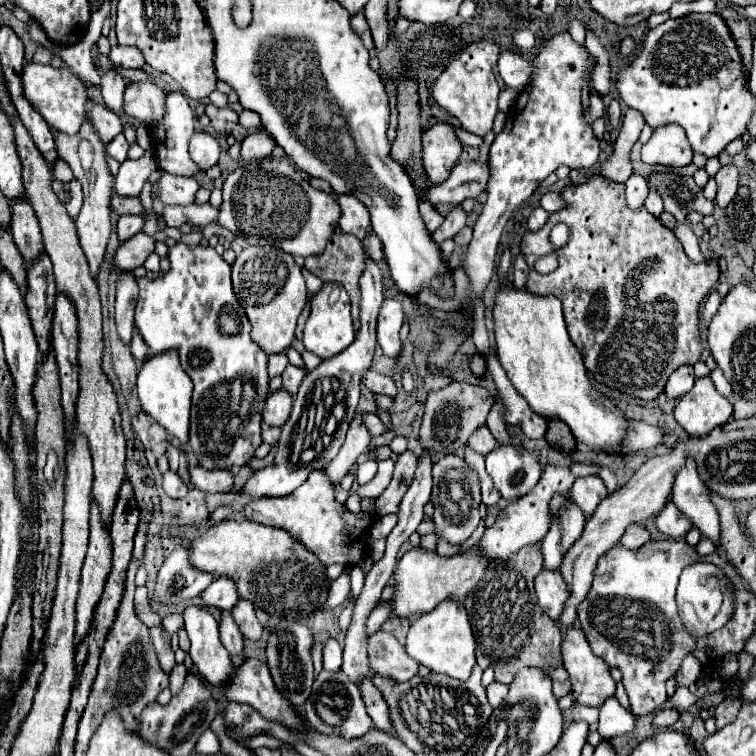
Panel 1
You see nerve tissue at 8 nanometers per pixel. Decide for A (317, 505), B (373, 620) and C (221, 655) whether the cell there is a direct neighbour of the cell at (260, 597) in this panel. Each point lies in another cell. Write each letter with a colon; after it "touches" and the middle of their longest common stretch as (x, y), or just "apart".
A: touches (289, 535)
B: apart
C: apart

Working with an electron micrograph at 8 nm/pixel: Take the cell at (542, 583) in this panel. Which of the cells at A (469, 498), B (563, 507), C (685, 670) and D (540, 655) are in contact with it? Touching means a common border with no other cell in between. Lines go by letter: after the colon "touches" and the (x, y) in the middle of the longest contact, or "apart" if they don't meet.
A: apart
B: touches (551, 569)
C: apart
D: touches (537, 600)

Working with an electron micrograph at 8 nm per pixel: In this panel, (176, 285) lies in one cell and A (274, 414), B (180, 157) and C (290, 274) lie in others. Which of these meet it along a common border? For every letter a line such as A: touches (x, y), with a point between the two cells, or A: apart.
A: touches (263, 407)
B: apart
C: touches (245, 314)

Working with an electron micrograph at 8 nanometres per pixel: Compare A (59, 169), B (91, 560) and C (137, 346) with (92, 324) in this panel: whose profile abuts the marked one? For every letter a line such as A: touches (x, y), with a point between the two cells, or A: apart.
A: touches (51, 172)
B: touches (99, 514)
C: apart

